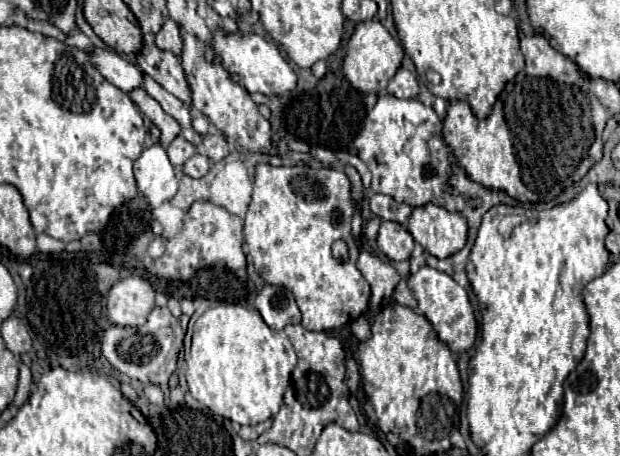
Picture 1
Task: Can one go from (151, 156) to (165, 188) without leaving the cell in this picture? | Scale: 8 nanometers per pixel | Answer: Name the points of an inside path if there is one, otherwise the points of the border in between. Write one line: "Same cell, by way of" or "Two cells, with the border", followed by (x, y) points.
Same cell, by way of (163, 194)

